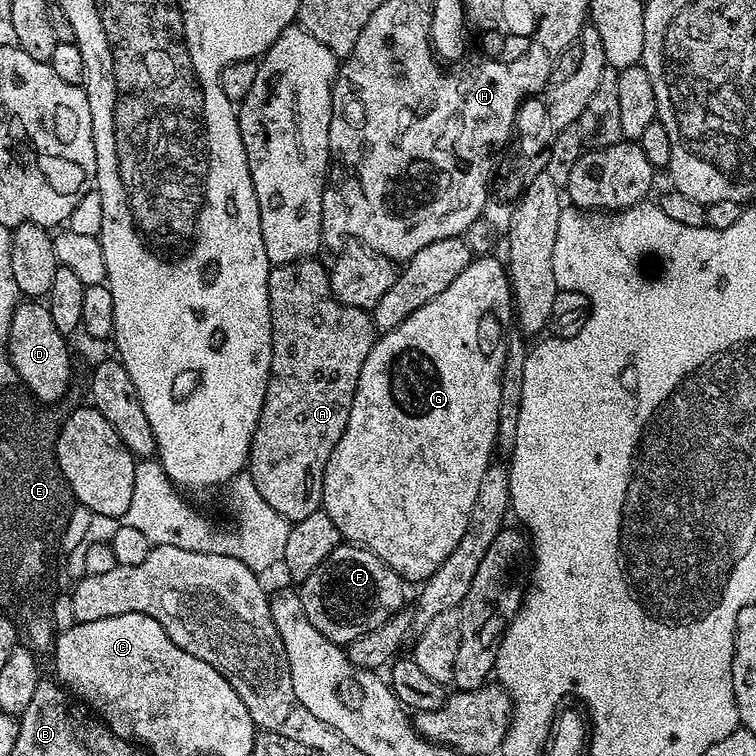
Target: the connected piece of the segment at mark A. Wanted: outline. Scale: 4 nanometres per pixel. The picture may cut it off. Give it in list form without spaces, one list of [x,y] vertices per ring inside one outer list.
[[[309,258],[277,264],[268,273],[272,361],[246,465],[246,472],[252,476],[254,486],[267,505],[289,522],[321,511],[326,462],[334,446],[338,446],[338,438],[342,438],[346,422],[350,422],[350,406],[354,402],[362,366],[378,339],[371,311],[338,302],[330,290],[325,265],[323,268],[318,261]]]

